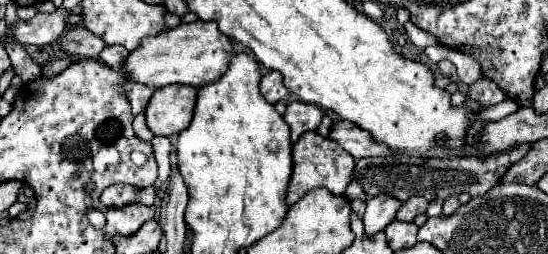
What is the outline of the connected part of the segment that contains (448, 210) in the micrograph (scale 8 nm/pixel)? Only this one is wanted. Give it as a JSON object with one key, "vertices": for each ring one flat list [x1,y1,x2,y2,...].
{"vertices":[[464,193,460,197,448,197,448,201,444,201,444,215,452,215,460,205,464,205,468,201,470,201,468,193]]}

